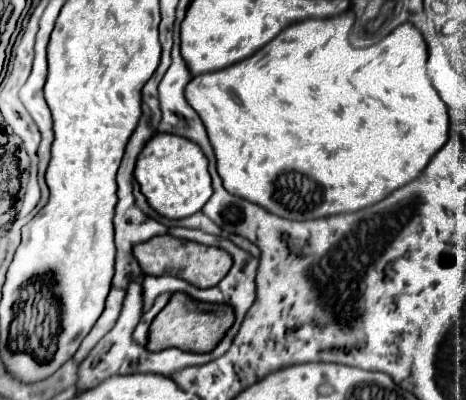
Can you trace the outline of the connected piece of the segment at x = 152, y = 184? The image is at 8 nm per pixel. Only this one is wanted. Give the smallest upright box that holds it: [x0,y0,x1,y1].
[134,132,212,218]

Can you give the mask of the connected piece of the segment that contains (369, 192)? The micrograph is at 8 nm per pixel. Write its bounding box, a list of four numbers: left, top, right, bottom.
[186,10,450,220]

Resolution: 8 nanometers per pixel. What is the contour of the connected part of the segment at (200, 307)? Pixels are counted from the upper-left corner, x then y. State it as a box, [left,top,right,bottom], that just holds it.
[148,292,234,352]

